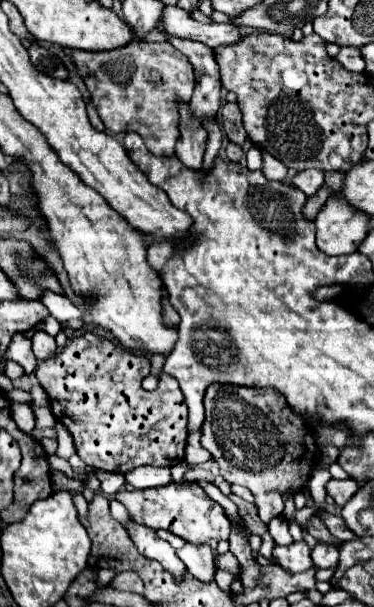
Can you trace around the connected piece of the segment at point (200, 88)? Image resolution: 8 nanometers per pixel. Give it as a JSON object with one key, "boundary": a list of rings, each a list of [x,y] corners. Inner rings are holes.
{"boundary":[[[168,37],[168,41],[188,57],[196,73],[196,89],[190,99],[190,109],[198,119],[214,117],[220,109],[220,71],[214,59],[214,49],[198,41]]]}

